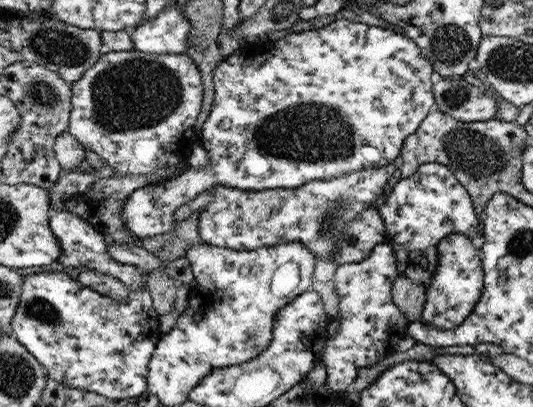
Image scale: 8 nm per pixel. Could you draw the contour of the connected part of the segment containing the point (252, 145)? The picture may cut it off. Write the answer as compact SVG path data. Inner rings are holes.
M336 19L329 25L318 29L289 33L276 41L257 41L254 44L246 42L232 56L218 63L213 70L214 104L212 104L212 110L210 110L206 122L202 125L202 131L199 135L199 142L202 147L206 148L210 164L206 168L189 166L182 172L182 176L178 176L174 180L154 183L136 189L125 201L125 206L121 212L123 223L136 240L152 238L164 234L164 232L170 232L177 225L178 222L174 218L174 214L182 204L194 200L198 194L210 191L216 185L221 184L222 186L231 186L238 190L248 191L295 189L307 185L308 182L332 180L344 177L346 174L359 173L360 170L391 165L392 161L398 158L400 148L406 145L404 138L411 137L412 134L416 133L416 130L425 121L424 112L428 114L428 110L434 104L437 104L434 102L435 96L432 96L432 80L430 80L434 71L432 63L423 56L423 50L420 50L415 39L408 38L407 35L402 33L395 33L390 29L348 21L348 19Z

